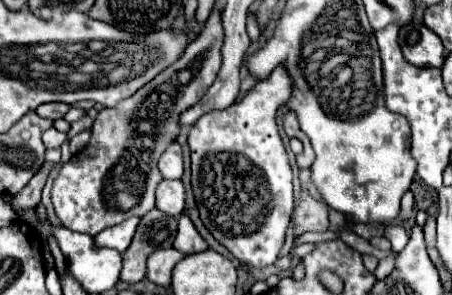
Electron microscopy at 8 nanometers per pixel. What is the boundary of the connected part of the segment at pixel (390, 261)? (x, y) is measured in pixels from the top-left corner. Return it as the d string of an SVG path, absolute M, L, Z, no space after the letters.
M390 254L385 259L379 261L379 266L377 266L377 270L375 270L375 276L377 278L385 278L391 270L393 270L395 266L396 256L394 254Z

